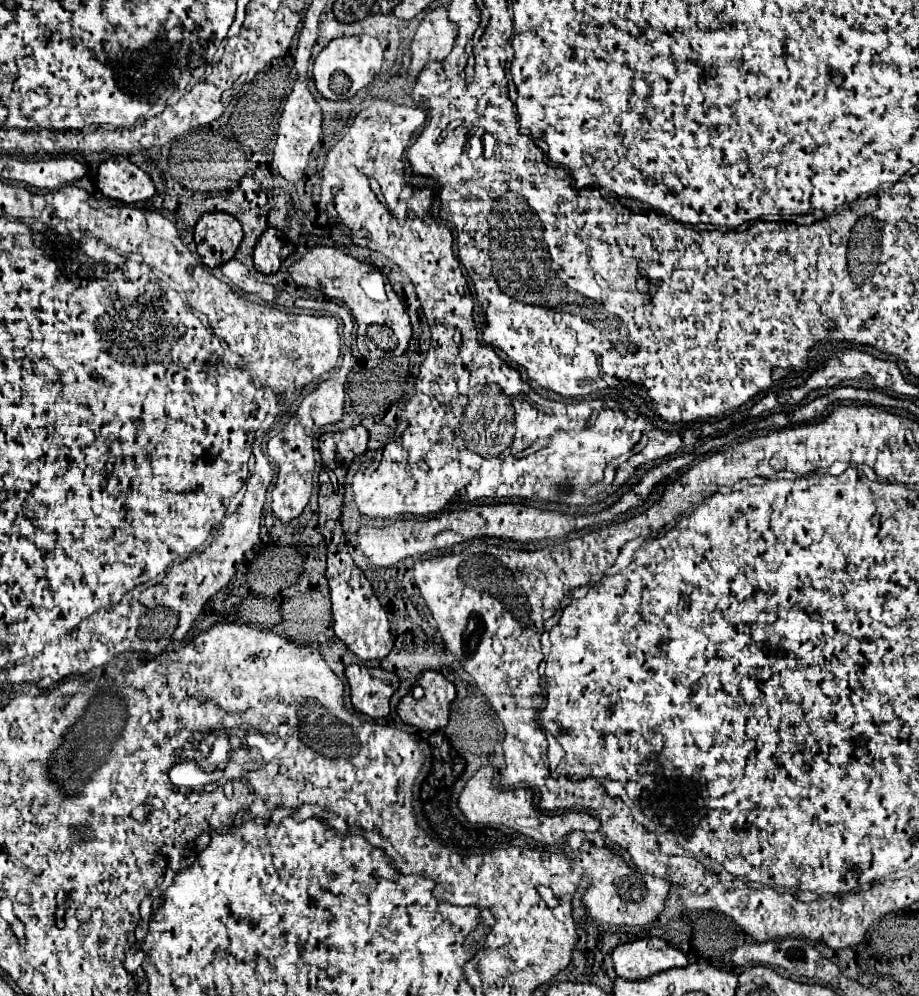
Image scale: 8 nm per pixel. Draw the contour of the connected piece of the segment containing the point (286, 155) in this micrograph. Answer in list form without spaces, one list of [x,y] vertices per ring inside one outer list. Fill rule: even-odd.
[[[296,81],[292,93],[284,101],[284,109],[282,109],[278,133],[276,133],[276,147],[274,147],[274,163],[284,179],[296,183],[306,175],[308,159],[314,145],[320,141],[320,133],[322,133],[322,111],[316,99],[312,97],[312,93],[308,91],[306,83]]]

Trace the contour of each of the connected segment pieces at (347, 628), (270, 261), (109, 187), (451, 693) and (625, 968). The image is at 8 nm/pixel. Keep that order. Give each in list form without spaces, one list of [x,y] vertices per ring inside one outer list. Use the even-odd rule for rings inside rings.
[[[354,561],[330,563],[326,579],[330,583],[330,593],[332,593],[332,615],[334,615],[336,637],[340,637],[348,645],[348,649],[354,655],[358,655],[362,661],[384,659],[392,651],[394,639],[390,635],[390,623],[386,611],[376,599],[370,581],[354,565]]]
[[[268,229],[260,237],[260,241],[258,241],[256,249],[254,249],[254,265],[256,265],[256,269],[260,273],[264,273],[264,275],[276,273],[280,269],[280,263],[284,259],[288,259],[290,247],[292,245],[284,239],[282,231]]]
[[[124,157],[108,159],[98,167],[98,189],[126,205],[148,201],[156,193],[150,175]]]
[[[424,671],[418,679],[424,689],[422,699],[406,695],[398,705],[398,715],[406,725],[414,725],[426,731],[436,731],[448,725],[450,707],[456,699],[456,687],[438,671]]]
[[[644,937],[618,945],[612,953],[616,975],[622,979],[646,979],[672,967],[686,967],[686,955],[660,937]]]

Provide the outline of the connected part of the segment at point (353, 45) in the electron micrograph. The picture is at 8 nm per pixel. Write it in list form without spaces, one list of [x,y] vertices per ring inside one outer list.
[[[352,35],[334,39],[314,61],[314,83],[318,93],[330,101],[352,99],[360,89],[364,89],[380,73],[382,67],[382,47],[376,37]]]

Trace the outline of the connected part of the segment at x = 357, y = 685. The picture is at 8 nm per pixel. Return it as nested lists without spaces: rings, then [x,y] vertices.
[[[360,665],[346,667],[352,689],[352,705],[356,711],[380,719],[390,713],[390,697],[398,691],[400,679],[384,669],[368,669]]]

